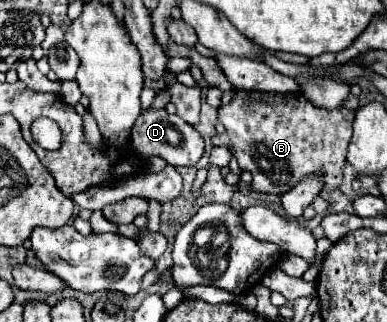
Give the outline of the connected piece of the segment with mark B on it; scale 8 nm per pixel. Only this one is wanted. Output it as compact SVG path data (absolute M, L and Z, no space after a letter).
M169 41L167 51L171 57L189 57L199 69L209 85L231 93L231 103L219 109L219 121L225 125L225 133L213 137L213 145L229 147L235 155L239 167L253 175L251 189L265 195L283 195L293 189L303 177L311 177L321 169L323 189L337 189L343 181L345 155L351 139L353 111L345 107L339 109L319 109L311 105L301 93L263 93L233 89L225 73L219 69L215 59L207 59L197 51L191 51L175 41Z

